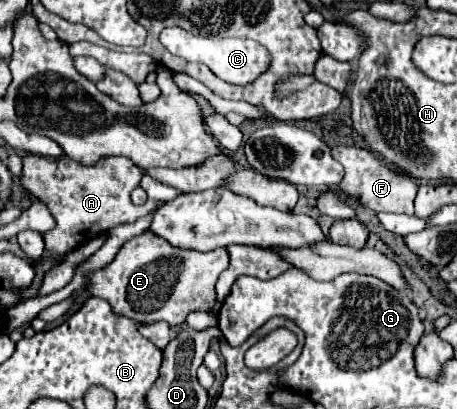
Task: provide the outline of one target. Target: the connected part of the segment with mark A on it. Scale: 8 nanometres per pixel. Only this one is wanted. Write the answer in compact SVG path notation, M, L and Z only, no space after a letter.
M24 155L22 157L22 175L20 185L32 193L34 197L50 203L50 213L56 219L56 227L44 233L46 253L64 257L66 253L78 249L86 241L106 233L108 229L136 221L138 217L150 213L160 207L162 201L149 199L144 205L134 205L130 199L132 189L138 185L140 171L138 167L124 157L104 157L100 163L84 165L80 161L68 159L62 155L60 159L46 159L40 155Z

